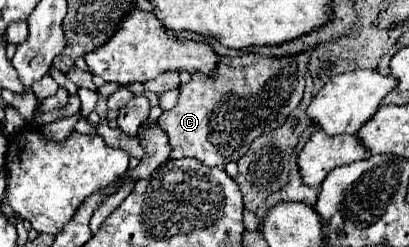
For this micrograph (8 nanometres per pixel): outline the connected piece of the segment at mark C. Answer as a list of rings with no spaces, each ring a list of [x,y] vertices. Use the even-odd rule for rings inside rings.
[[[310,52],[286,58],[260,58],[254,54],[246,54],[236,58],[222,58],[218,64],[218,74],[214,78],[194,74],[192,80],[180,88],[178,104],[172,110],[162,112],[162,122],[166,124],[172,148],[170,158],[190,156],[206,166],[222,166],[222,168],[228,162],[236,162],[242,154],[248,152],[256,136],[282,126],[288,114],[300,104],[308,60]]]

